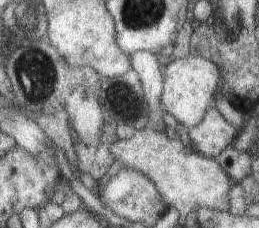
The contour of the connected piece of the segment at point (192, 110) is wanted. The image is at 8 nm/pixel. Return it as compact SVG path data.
M190 55L184 59L176 59L165 67L166 85L162 96L165 110L171 113L183 129L196 127L215 106L215 92L223 78L220 66L205 56Z

